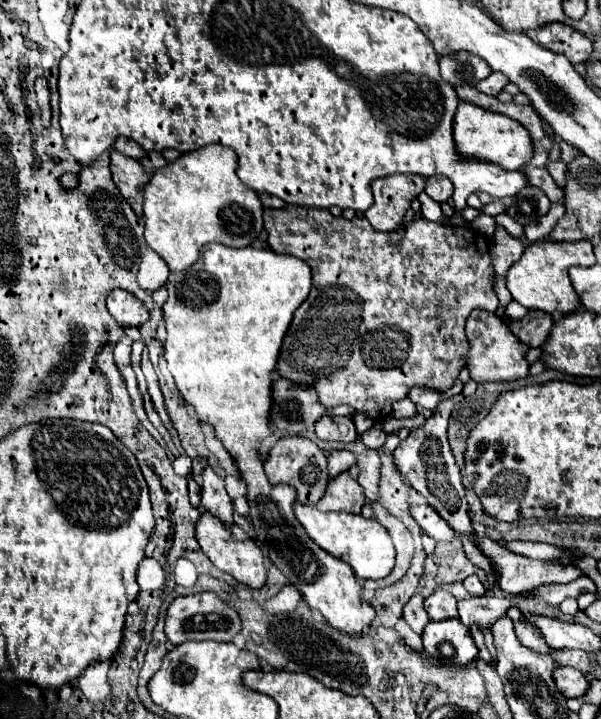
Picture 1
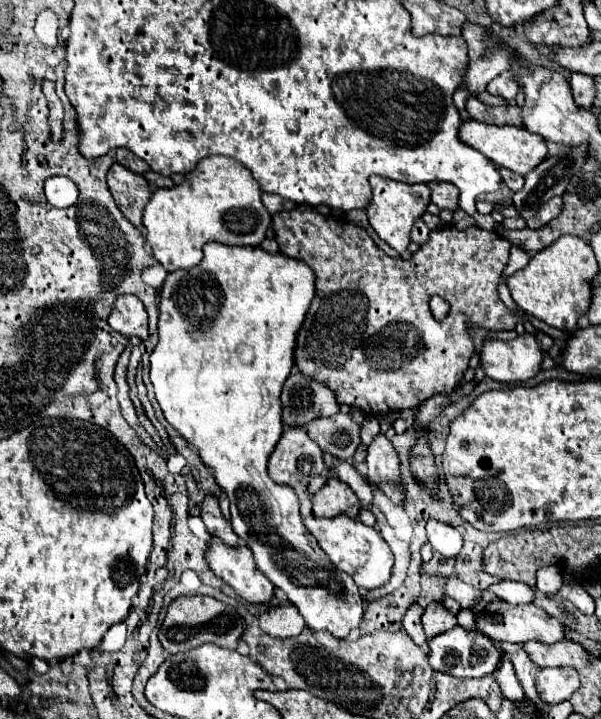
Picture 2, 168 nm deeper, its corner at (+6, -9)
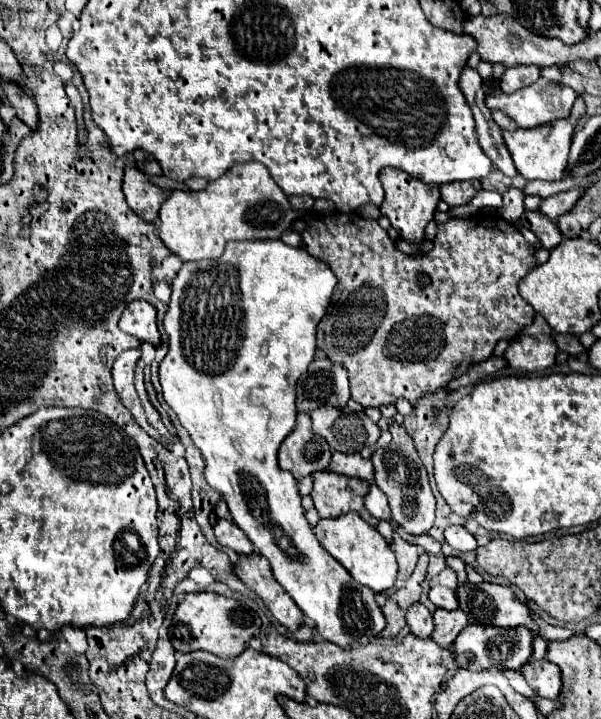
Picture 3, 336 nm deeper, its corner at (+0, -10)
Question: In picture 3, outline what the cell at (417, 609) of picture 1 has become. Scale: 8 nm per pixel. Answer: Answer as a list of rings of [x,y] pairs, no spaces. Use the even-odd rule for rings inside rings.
[[[420,602],[412,604],[412,608],[408,608],[406,612],[406,624],[410,626],[412,634],[418,638],[428,638],[432,634],[432,614],[428,612],[428,608]]]

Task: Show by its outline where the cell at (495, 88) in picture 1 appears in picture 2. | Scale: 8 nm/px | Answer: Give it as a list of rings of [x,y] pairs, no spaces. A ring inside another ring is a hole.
[[[500,73],[498,77],[494,77],[490,83],[488,83],[488,87],[486,87],[486,91],[488,93],[492,93],[492,95],[500,95],[500,97],[504,97],[506,101],[514,101],[514,97],[516,97],[516,93],[518,93],[518,85],[514,83],[514,79],[512,79],[512,73]]]

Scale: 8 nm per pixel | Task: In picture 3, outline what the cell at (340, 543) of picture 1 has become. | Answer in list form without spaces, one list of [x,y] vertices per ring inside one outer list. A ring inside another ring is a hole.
[[[348,512],[338,518],[332,518],[332,520],[320,520],[316,524],[314,532],[316,532],[322,548],[326,552],[330,552],[350,572],[350,576],[354,580],[372,588],[374,592],[384,592],[394,586],[398,564],[396,564],[396,556],[394,556],[390,544],[380,536],[380,532],[376,528],[368,526],[356,512]]]

